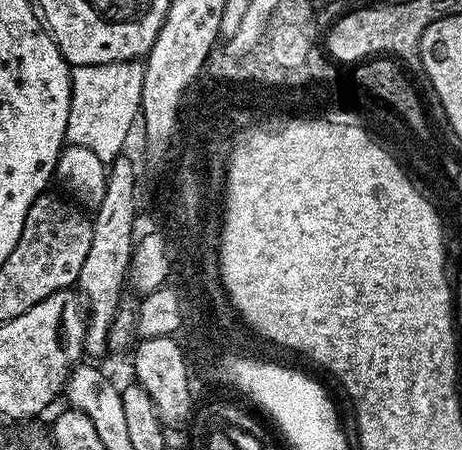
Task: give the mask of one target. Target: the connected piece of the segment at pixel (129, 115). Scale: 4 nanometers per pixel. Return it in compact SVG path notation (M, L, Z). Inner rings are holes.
M139 60L130 62L114 62L113 64L89 64L88 66L77 66L71 72L71 99L69 100L69 120L67 121L66 141L73 145L80 145L83 148L89 148L105 164L110 164L124 153L123 145L127 142L127 137L131 134L131 129L136 129L137 119L141 114L141 92L145 88L144 63Z

